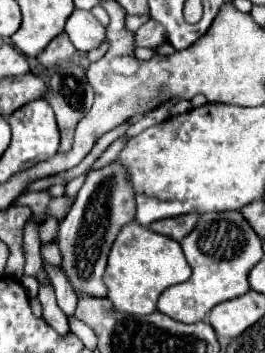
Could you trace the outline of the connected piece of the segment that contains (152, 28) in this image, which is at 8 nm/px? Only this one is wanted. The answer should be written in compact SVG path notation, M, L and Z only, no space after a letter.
M150 18L134 34L134 48L142 48L142 46L156 48L164 40L166 40L166 30L162 30L162 24L158 24L158 22L154 22L154 18Z

